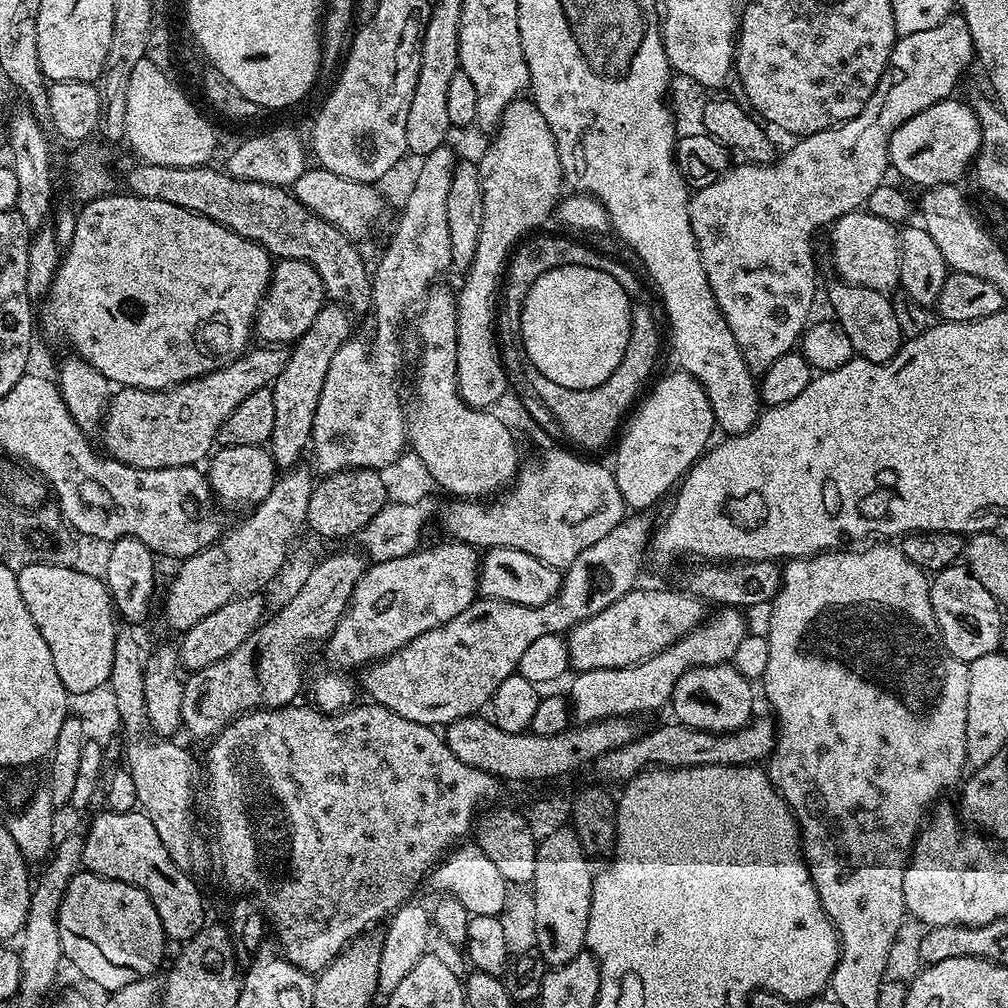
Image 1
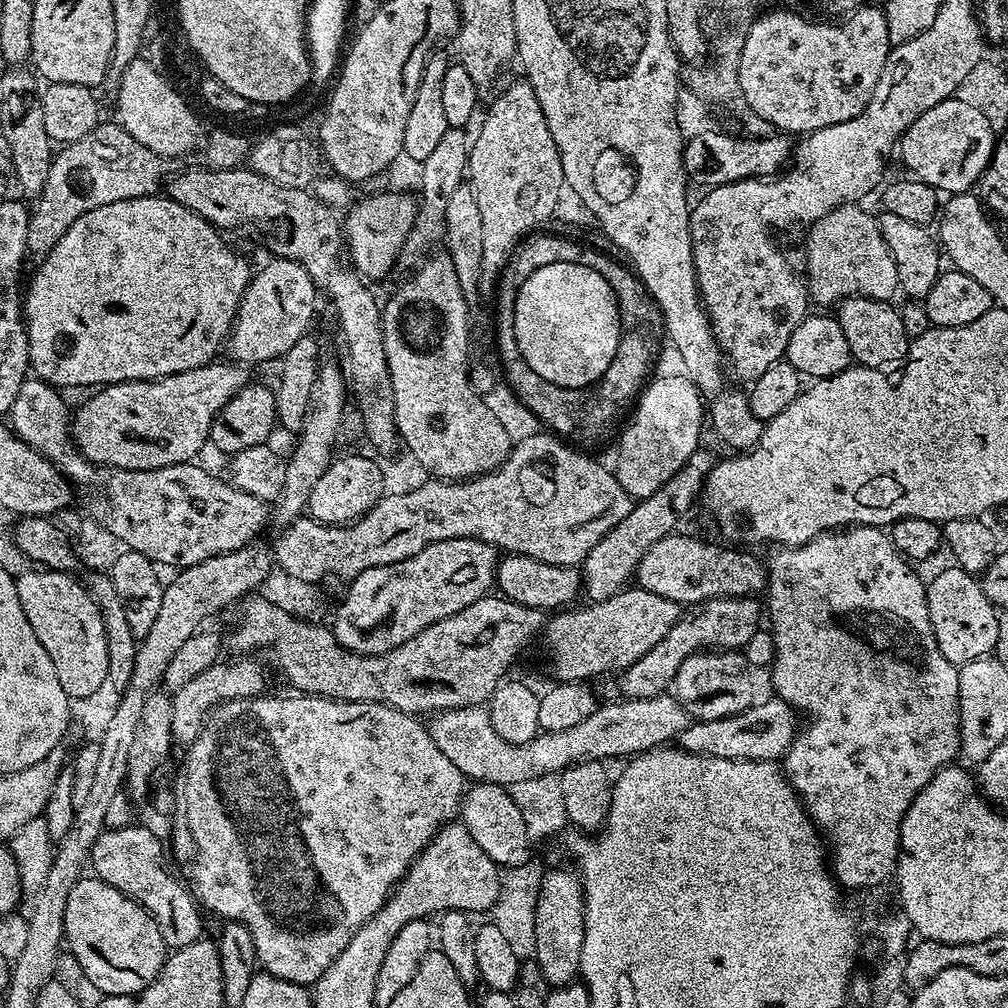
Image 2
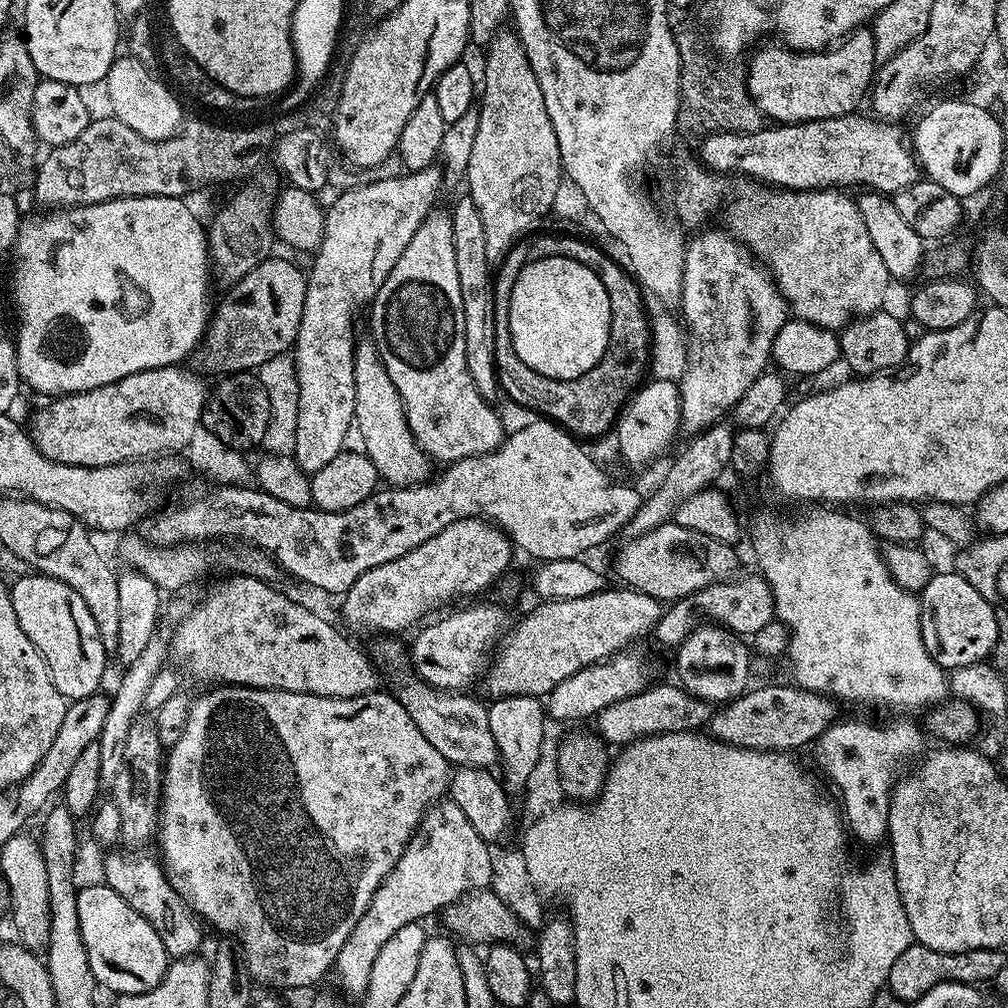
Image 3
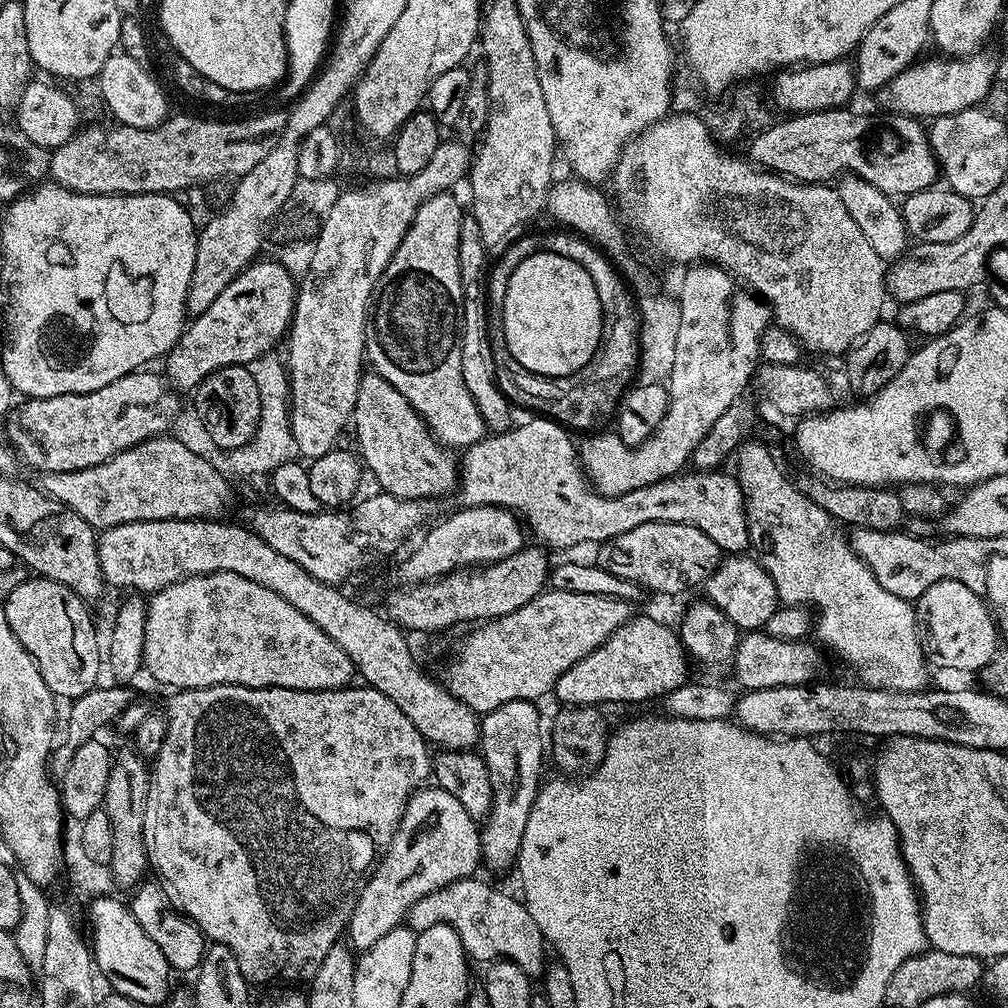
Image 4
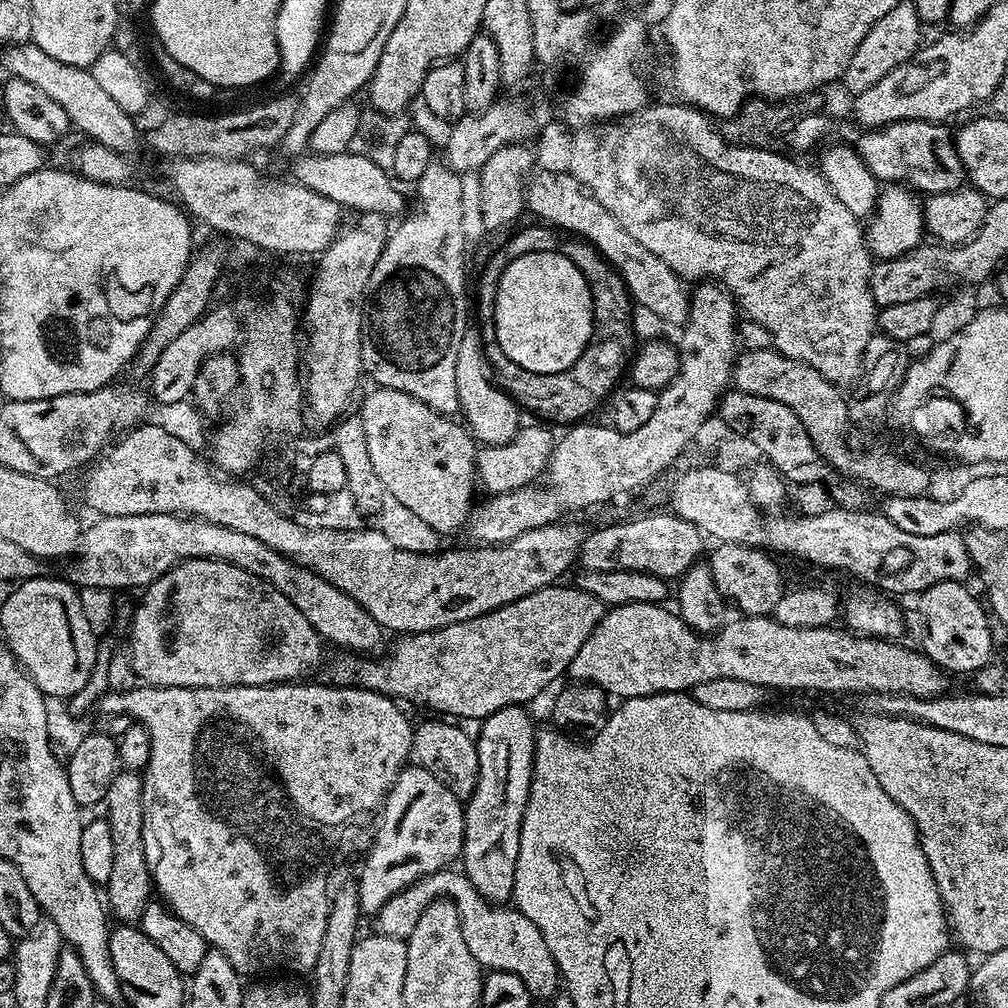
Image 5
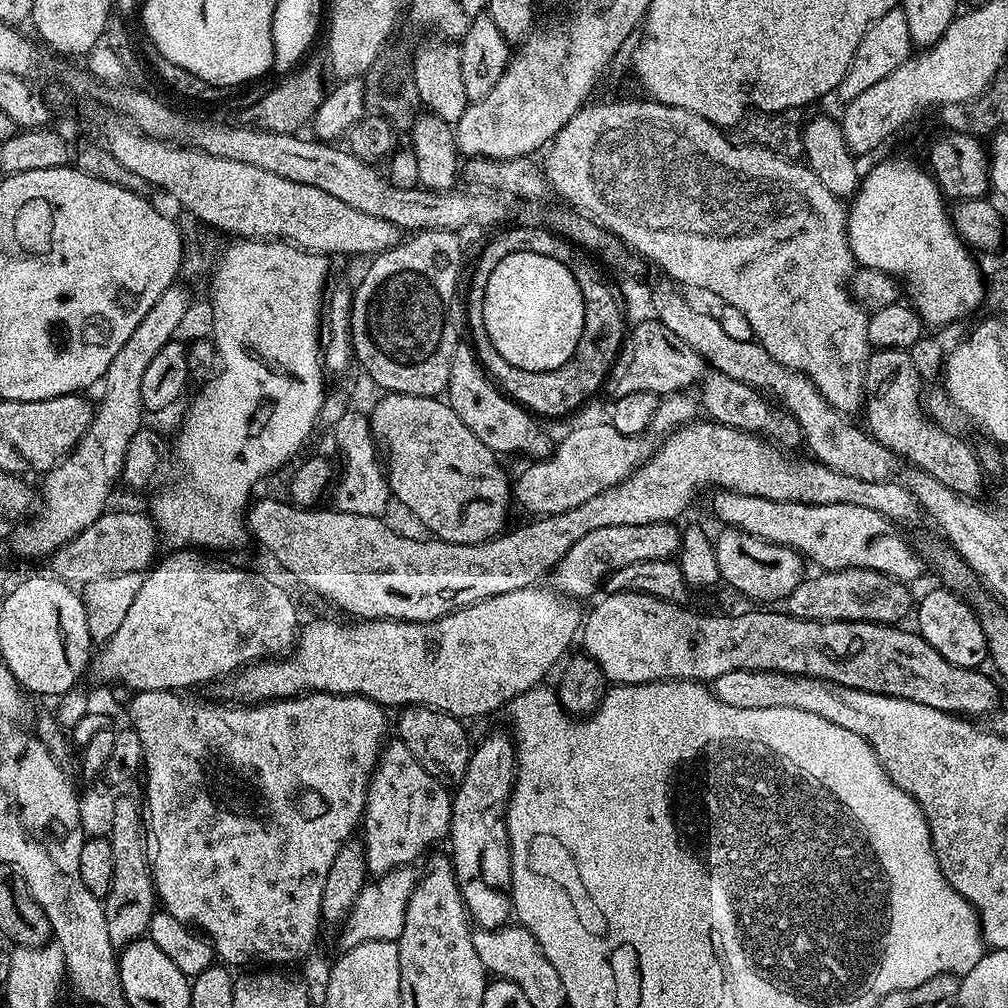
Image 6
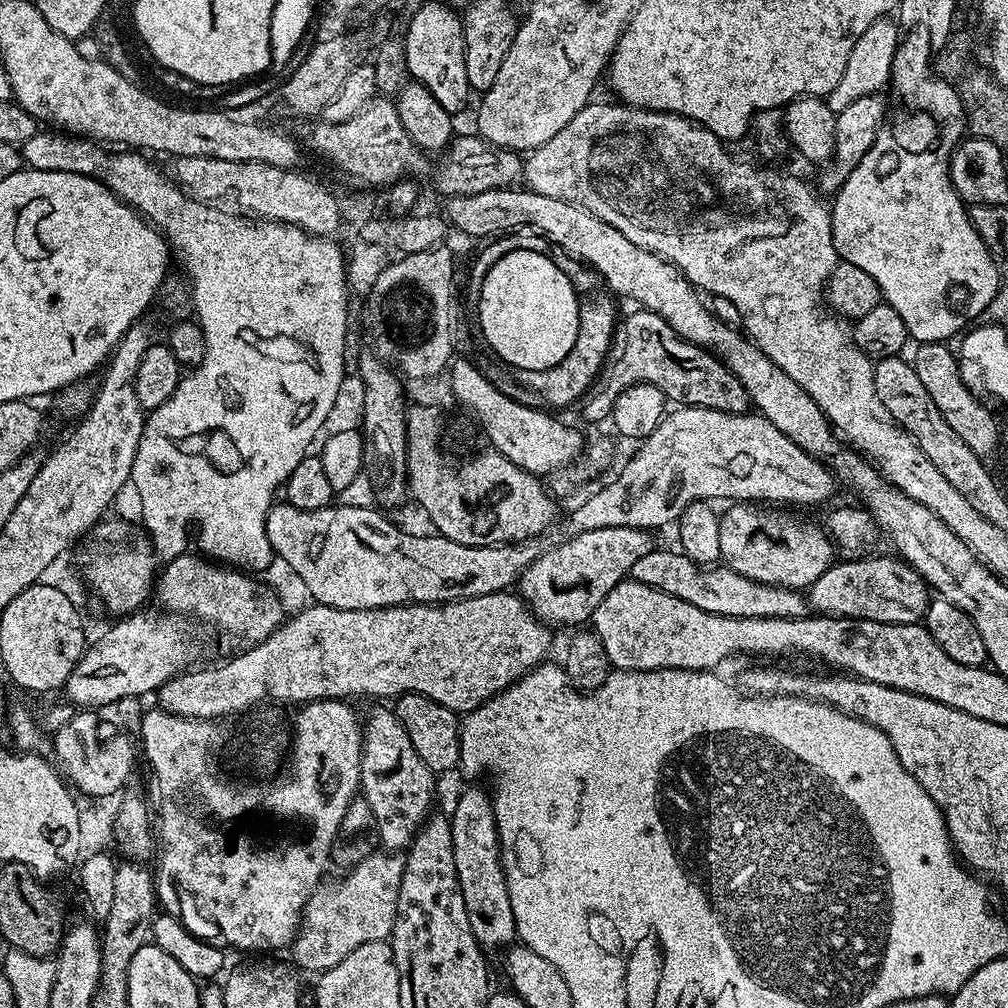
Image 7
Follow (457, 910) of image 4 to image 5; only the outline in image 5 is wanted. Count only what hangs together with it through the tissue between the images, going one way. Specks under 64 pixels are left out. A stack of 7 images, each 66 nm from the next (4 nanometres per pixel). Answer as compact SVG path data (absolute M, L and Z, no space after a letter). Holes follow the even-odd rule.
M445 870L436 872L433 876L424 876L394 894L394 898L390 898L390 902L386 902L386 906L382 906L382 910L376 913L375 931L390 938L407 941L418 918L422 918L422 910L441 898L447 898L456 905L462 938L466 938L466 946L470 946L470 954L474 954L481 969L518 974L518 978L526 982L526 990L530 990L533 1001L536 1002L551 1001L561 991L560 967L554 962L554 954L550 954L550 946L546 946L546 938L542 938L542 930L538 930L538 926L534 926L534 922L516 911L515 907L497 906L483 900L460 870Z

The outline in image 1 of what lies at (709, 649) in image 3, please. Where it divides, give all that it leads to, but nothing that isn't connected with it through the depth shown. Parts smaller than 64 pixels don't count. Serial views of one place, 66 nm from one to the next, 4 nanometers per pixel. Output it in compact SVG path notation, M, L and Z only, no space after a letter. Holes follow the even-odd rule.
M704 664L700 668L692 668L678 678L678 682L672 691L670 709L677 721L691 728L701 728L703 732L735 732L738 728L743 728L753 719L752 712L752 688L753 681L748 680L738 671L733 664Z

